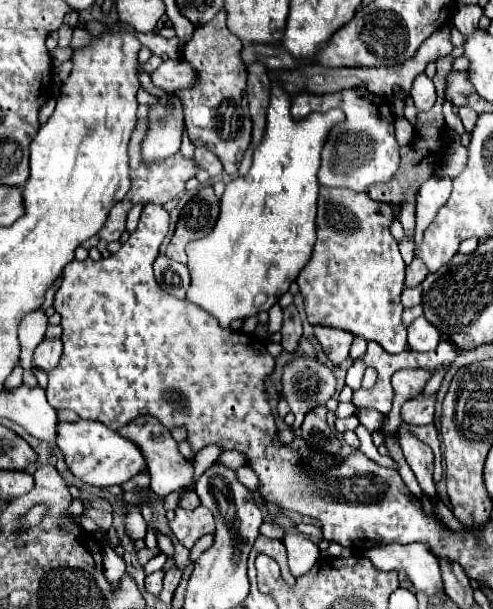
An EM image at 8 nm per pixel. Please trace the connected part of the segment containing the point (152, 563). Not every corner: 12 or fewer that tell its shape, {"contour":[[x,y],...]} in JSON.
{"contour":[[160,552],[144,566],[146,575],[163,569],[168,559]]}

